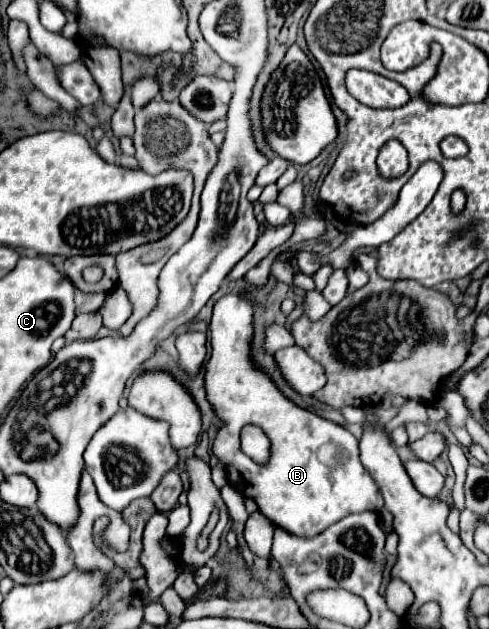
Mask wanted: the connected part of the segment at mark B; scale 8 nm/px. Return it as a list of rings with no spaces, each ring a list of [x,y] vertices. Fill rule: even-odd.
[[[225,295],[221,297],[213,307],[213,317],[209,323],[211,333],[211,359],[207,361],[207,373],[205,373],[205,389],[207,399],[213,403],[217,415],[225,421],[225,425],[219,429],[217,439],[213,443],[213,453],[225,463],[227,475],[233,487],[239,489],[245,497],[255,499],[259,505],[259,511],[267,517],[275,526],[283,528],[297,537],[315,537],[321,531],[325,531],[329,525],[337,523],[339,519],[347,517],[349,513],[361,513],[361,511],[381,511],[383,497],[377,487],[377,483],[371,479],[371,475],[365,471],[365,467],[359,461],[359,447],[357,439],[341,425],[331,423],[327,419],[321,419],[289,399],[285,399],[273,381],[269,381],[261,371],[251,369],[249,359],[249,341],[253,335],[253,307],[239,295]],[[243,395],[243,403],[235,403]],[[243,425],[259,425],[267,437],[271,439],[271,459],[265,467],[253,463],[247,455],[243,455],[239,449],[239,433]]]

